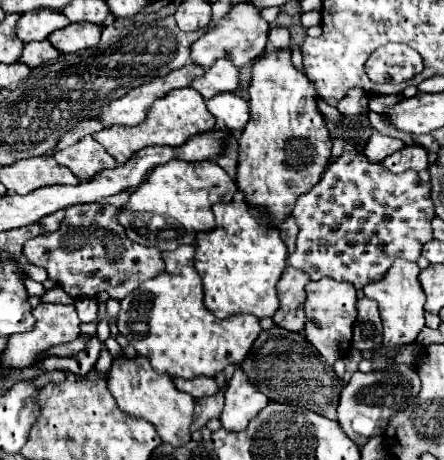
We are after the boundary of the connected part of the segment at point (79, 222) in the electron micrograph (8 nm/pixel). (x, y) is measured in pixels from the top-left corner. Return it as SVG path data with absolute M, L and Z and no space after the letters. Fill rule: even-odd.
M98 202L66 208L58 232L40 234L28 240L24 244L24 256L30 264L44 268L48 278L72 298L94 298L100 292L108 292L110 298L122 300L144 280L164 272L164 260L158 248L130 242L116 218L118 208Z

